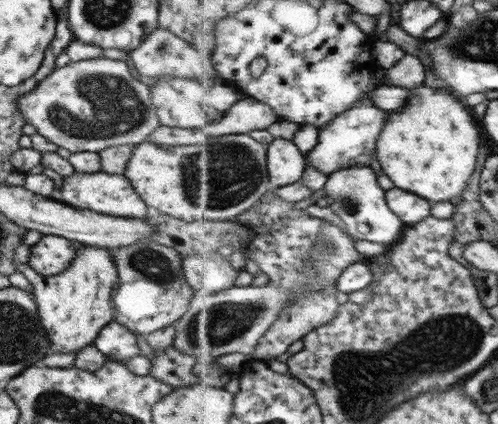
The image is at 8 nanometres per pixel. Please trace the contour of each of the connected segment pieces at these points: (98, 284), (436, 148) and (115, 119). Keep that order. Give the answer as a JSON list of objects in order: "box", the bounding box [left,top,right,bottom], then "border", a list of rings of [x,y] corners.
[{"box":[18,245,118,354],"border":[[[79,245],[78,256],[70,262],[68,270],[46,277],[30,270],[30,266],[18,266],[30,281],[36,300],[41,326],[46,330],[46,338],[52,344],[52,353],[70,354],[78,352],[95,341],[100,330],[113,321],[112,290],[117,282],[118,270],[112,258],[112,252],[106,248],[84,248]]]},{"box":[380,84,482,204],"border":[[[426,84],[410,91],[414,92],[410,106],[402,114],[392,114],[392,124],[388,122],[388,132],[380,140],[380,162],[396,187],[416,192],[433,204],[452,202],[466,192],[478,170],[482,150],[480,130],[452,92]]]},{"box":[16,57,161,153],"border":[[[107,57],[92,60],[70,61],[66,66],[55,68],[38,86],[16,100],[26,123],[32,124],[38,134],[46,137],[59,148],[72,153],[100,153],[109,147],[138,146],[149,140],[150,134],[161,124],[156,115],[156,107],[150,99],[150,86],[139,81],[128,61]]]}]

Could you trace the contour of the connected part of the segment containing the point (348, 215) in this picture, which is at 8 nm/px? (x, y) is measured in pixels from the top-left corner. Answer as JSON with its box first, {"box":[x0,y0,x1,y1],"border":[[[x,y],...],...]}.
{"box":[326,165,408,248],"border":[[[361,165],[336,172],[331,175],[326,189],[326,196],[332,200],[330,208],[346,224],[349,233],[358,240],[370,240],[391,248],[404,238],[408,224],[390,209],[388,191],[380,186],[374,168]]]}

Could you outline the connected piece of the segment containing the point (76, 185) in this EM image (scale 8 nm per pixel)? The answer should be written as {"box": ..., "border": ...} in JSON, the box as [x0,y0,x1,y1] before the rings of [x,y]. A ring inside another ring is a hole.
{"box":[59,171,147,219],"border":[[[103,171],[96,173],[74,172],[70,177],[64,178],[59,200],[66,205],[78,209],[92,210],[107,216],[147,219],[147,204],[136,194],[136,190],[132,188],[130,180],[120,174],[111,174]]]}

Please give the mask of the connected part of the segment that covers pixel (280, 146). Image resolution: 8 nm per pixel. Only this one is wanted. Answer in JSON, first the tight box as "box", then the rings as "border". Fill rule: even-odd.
{"box":[269,138,308,187],"border":[[[284,138],[274,139],[269,146],[269,168],[271,170],[271,180],[275,187],[290,186],[301,182],[305,176],[308,166],[308,156],[302,153],[294,141]]]}

